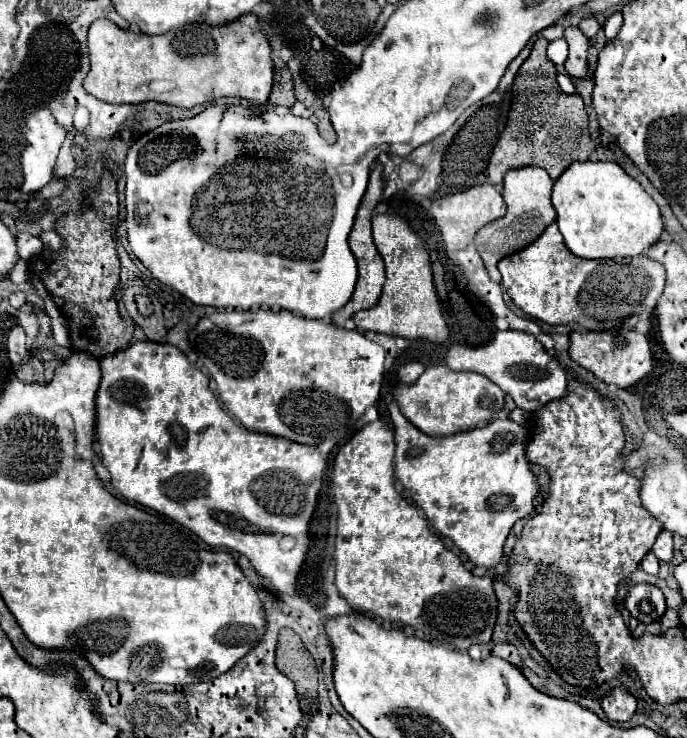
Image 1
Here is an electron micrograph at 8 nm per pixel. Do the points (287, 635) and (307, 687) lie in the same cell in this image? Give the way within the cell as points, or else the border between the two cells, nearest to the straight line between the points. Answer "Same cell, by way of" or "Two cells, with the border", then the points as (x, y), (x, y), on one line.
Same cell, by way of (294, 661)

